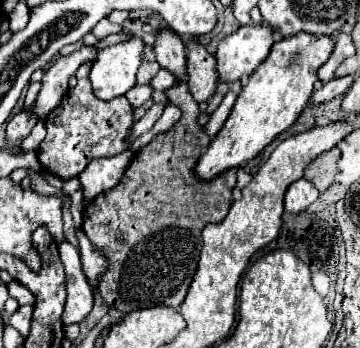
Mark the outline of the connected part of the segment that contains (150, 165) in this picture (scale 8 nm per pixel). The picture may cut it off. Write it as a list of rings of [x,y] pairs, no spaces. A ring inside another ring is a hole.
[[[185,83],[173,85],[165,91],[169,101],[177,105],[183,115],[173,129],[157,135],[141,153],[135,153],[129,169],[121,177],[119,185],[111,191],[105,191],[93,199],[93,205],[83,209],[83,231],[89,241],[101,249],[101,253],[109,259],[109,267],[99,283],[99,293],[107,305],[119,309],[123,313],[131,313],[145,307],[167,305],[179,309],[183,303],[187,289],[197,271],[199,251],[201,251],[201,229],[207,223],[221,223],[231,207],[231,191],[237,181],[237,169],[229,169],[215,177],[213,181],[197,181],[193,175],[193,167],[199,155],[207,149],[209,139],[203,135],[203,127],[199,127],[197,117],[201,115],[197,101],[191,97]]]

